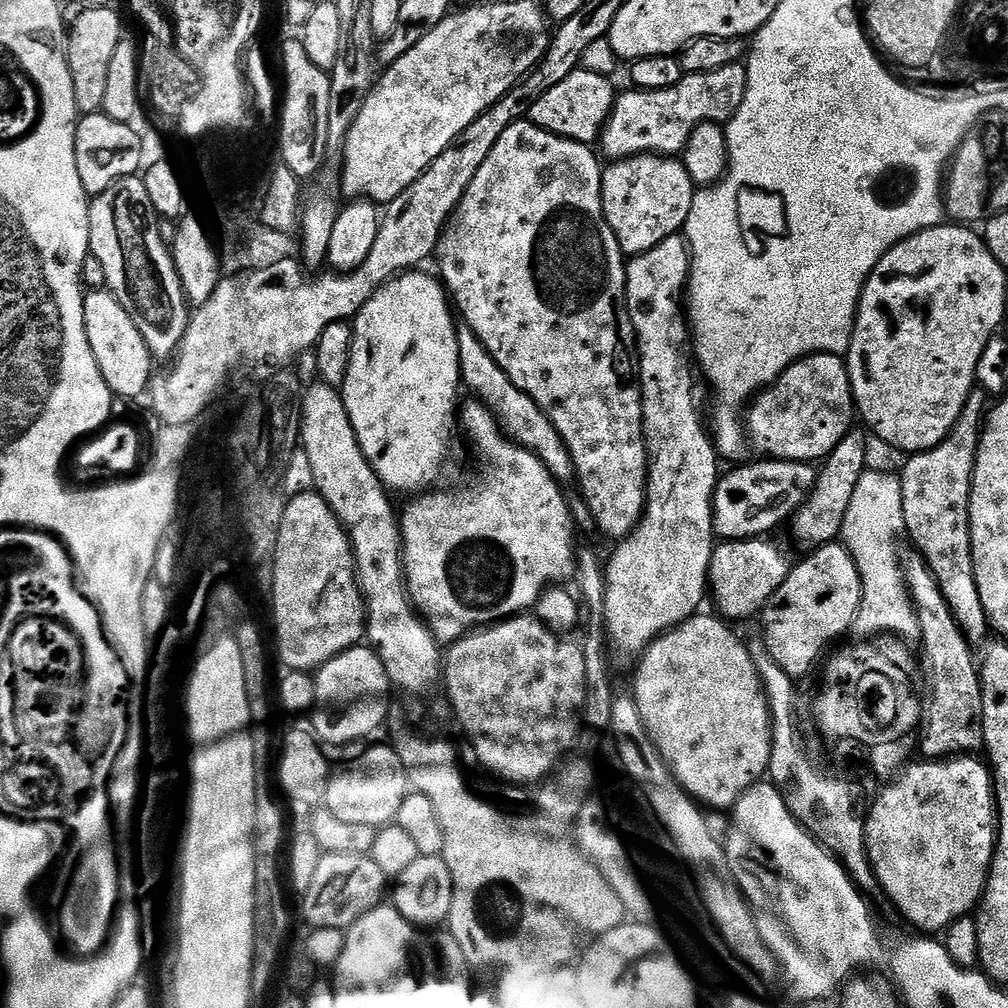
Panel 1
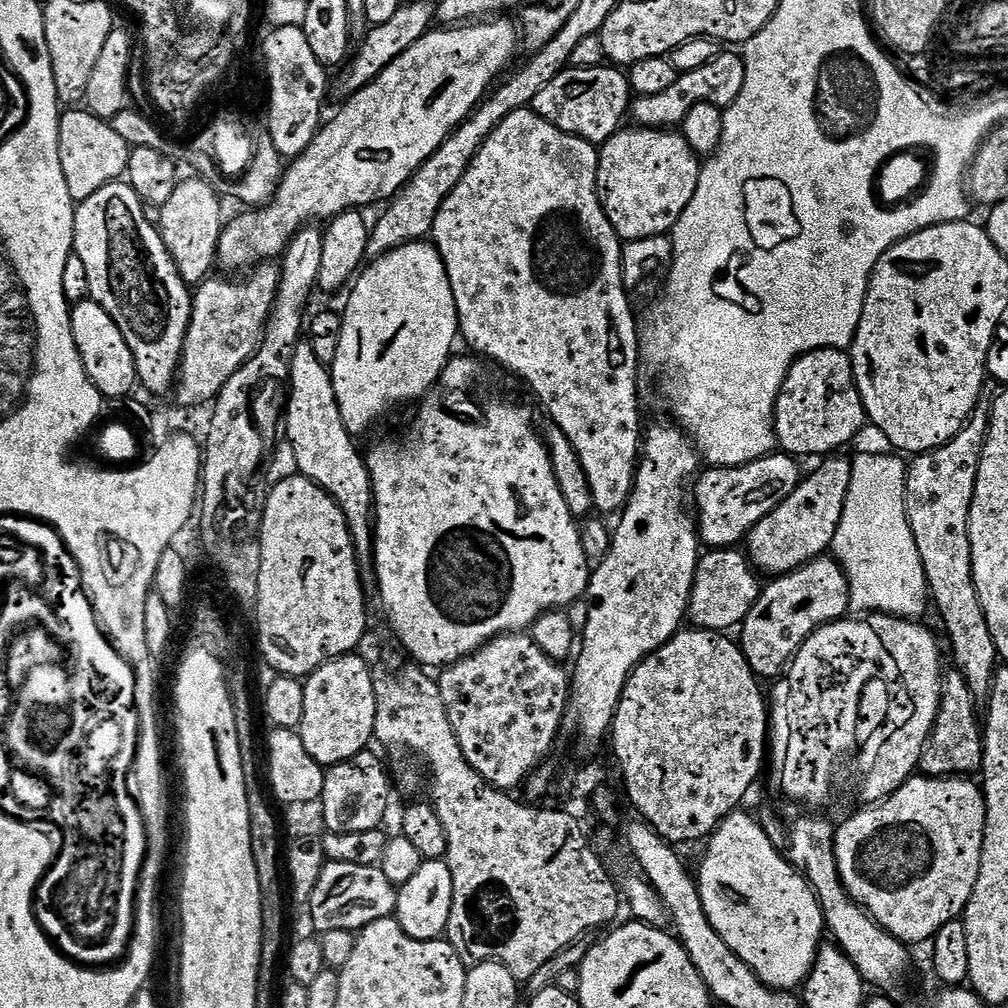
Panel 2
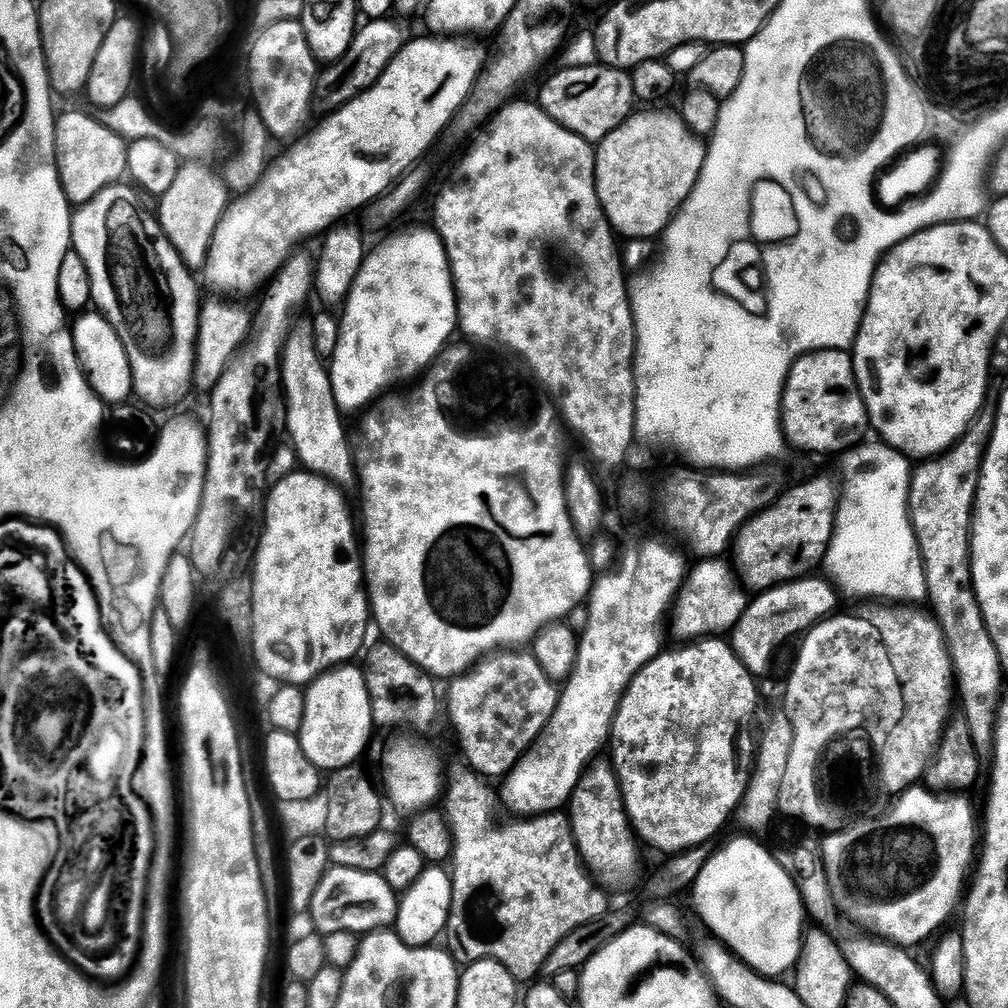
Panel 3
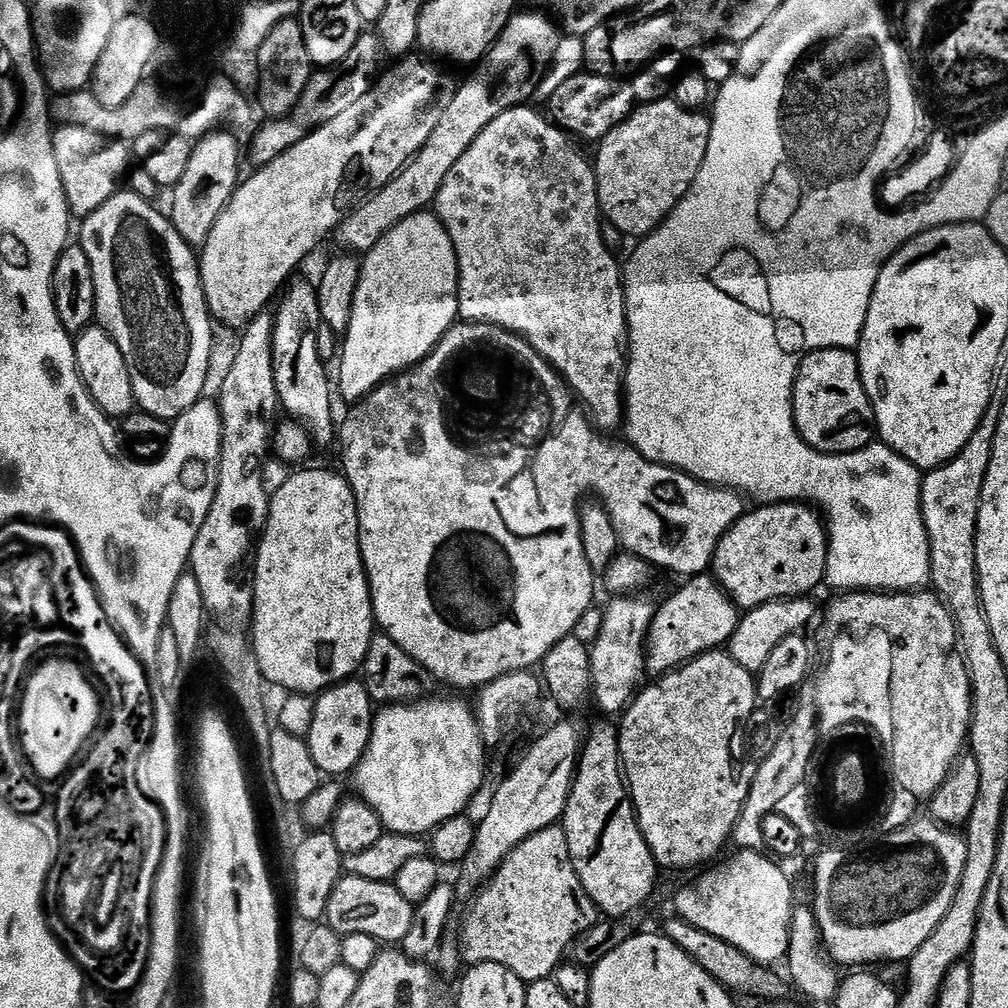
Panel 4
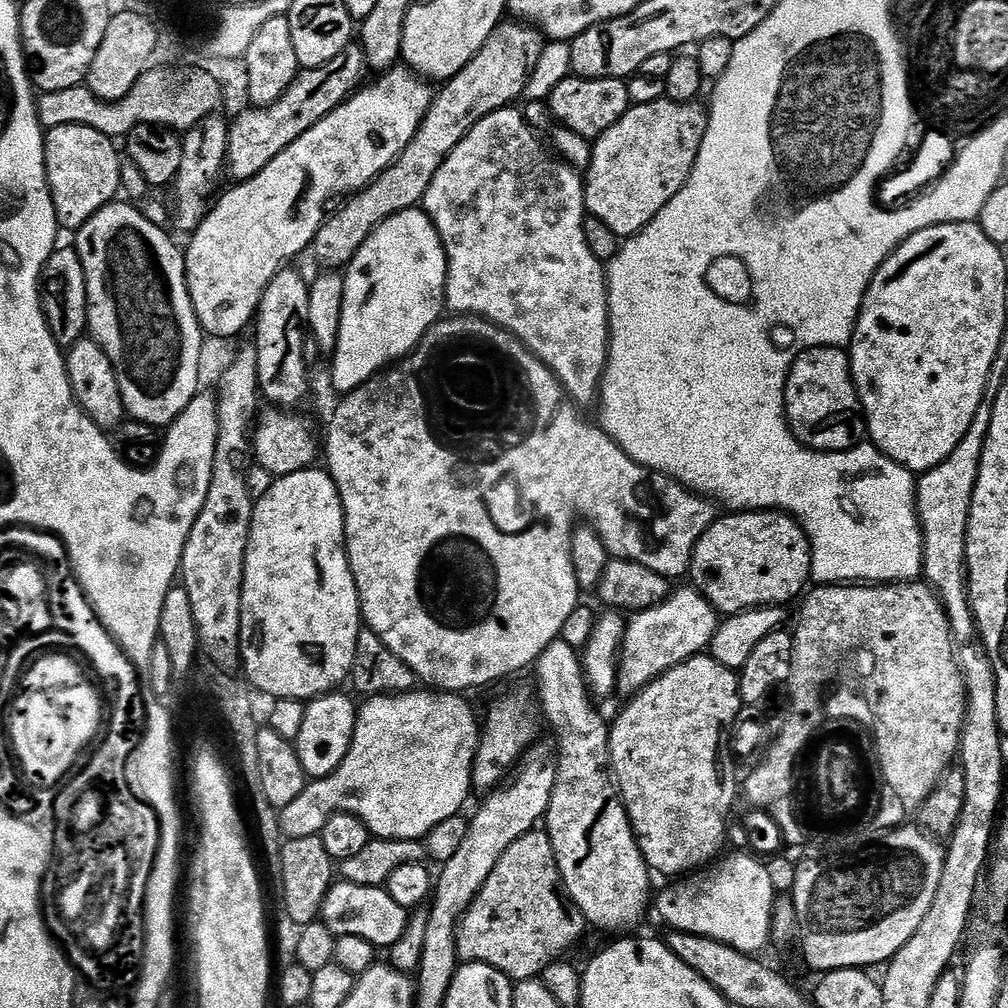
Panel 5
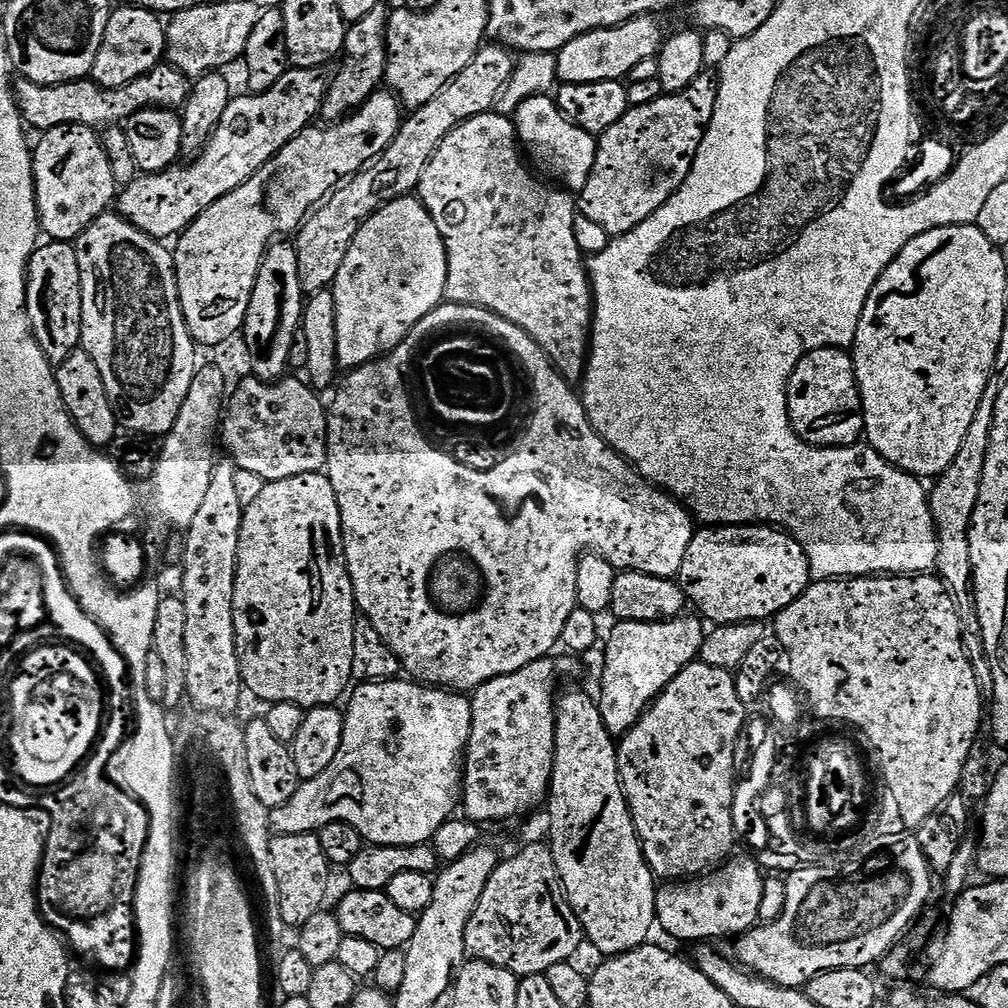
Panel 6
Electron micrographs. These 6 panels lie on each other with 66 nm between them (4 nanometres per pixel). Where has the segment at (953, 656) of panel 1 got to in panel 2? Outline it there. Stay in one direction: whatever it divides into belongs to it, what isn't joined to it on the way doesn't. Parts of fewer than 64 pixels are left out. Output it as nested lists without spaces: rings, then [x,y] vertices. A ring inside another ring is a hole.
[[[959,671],[950,672],[944,676],[944,692],[940,696],[938,718],[928,735],[919,767],[923,775],[937,778],[956,778],[961,774],[979,773],[984,762],[982,726],[976,722],[977,697],[972,695],[966,678]]]

